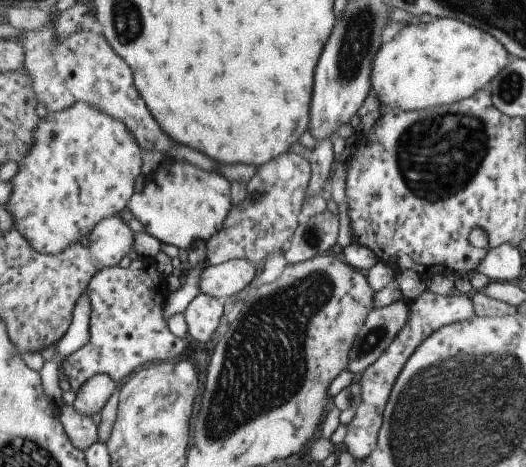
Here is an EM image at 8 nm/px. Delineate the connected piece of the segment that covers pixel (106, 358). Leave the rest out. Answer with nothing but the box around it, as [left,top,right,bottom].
[58,258,187,393]

